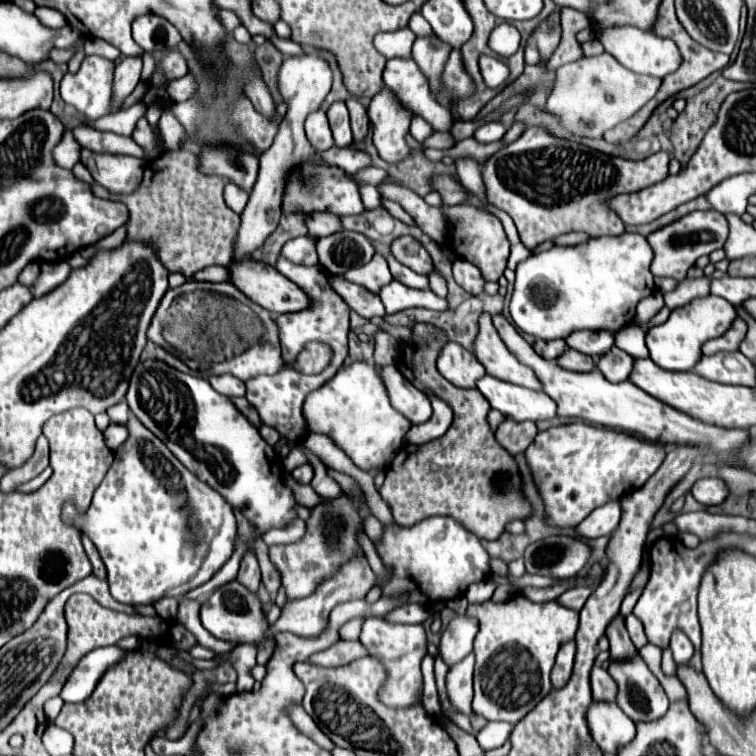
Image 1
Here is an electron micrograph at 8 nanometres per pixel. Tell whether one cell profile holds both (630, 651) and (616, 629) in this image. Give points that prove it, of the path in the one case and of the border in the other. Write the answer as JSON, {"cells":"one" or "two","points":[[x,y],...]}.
{"cells":"one","points":[[620,649]]}

